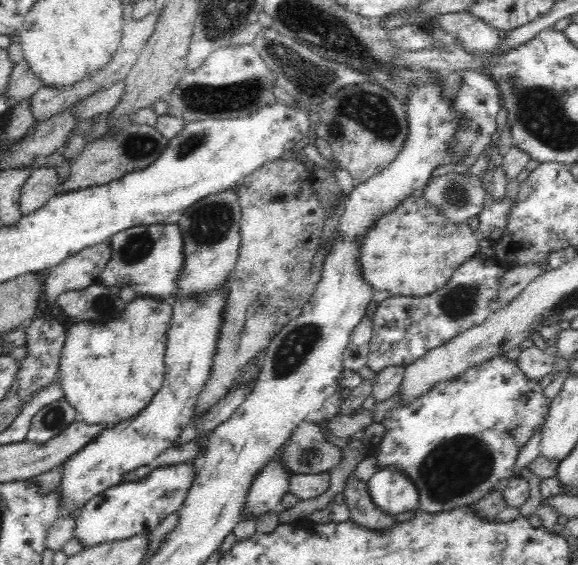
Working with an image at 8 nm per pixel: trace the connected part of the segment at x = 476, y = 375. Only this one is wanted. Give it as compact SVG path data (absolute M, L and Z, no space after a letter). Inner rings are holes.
M497 356L488 359L485 363L470 367L467 371L459 375L457 379L439 381L429 391L425 391L423 395L419 395L417 399L413 399L409 403L398 403L393 409L390 409L381 421L386 428L386 433L376 447L369 446L367 457L373 456L375 458L377 470L385 466L395 466L395 469L401 470L403 474L407 474L407 478L411 479L411 482L415 484L415 489L418 491L418 497L420 499L419 509L422 511L435 514L449 512L459 507L472 506L492 491L495 483L501 481L501 479L514 477L513 467L515 467L517 454L524 445L527 445L527 442L531 439L531 435L535 433L535 429L542 429L549 411L549 403L551 403L551 400L545 396L543 387L541 387L538 381L527 378L521 372L517 361L509 360L505 356Z

